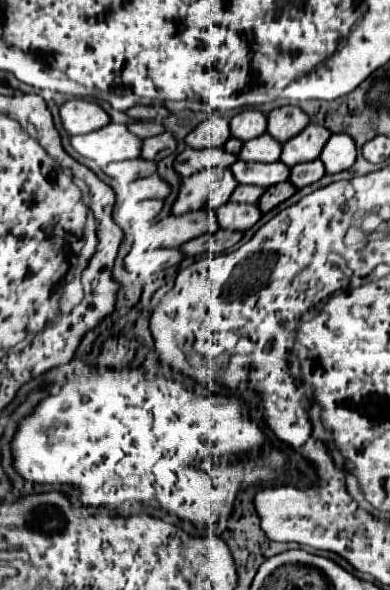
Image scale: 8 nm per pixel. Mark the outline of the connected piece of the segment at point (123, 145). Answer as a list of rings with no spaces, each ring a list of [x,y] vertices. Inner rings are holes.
[[[108,123],[98,131],[86,135],[74,135],[72,145],[80,155],[98,161],[100,167],[106,167],[112,161],[126,161],[140,157],[142,139],[130,133],[126,125]]]

